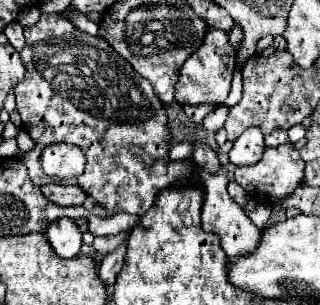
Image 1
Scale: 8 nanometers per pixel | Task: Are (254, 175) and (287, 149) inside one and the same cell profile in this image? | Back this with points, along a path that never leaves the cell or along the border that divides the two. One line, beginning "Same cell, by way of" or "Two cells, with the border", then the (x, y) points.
Same cell, by way of (272, 167)

